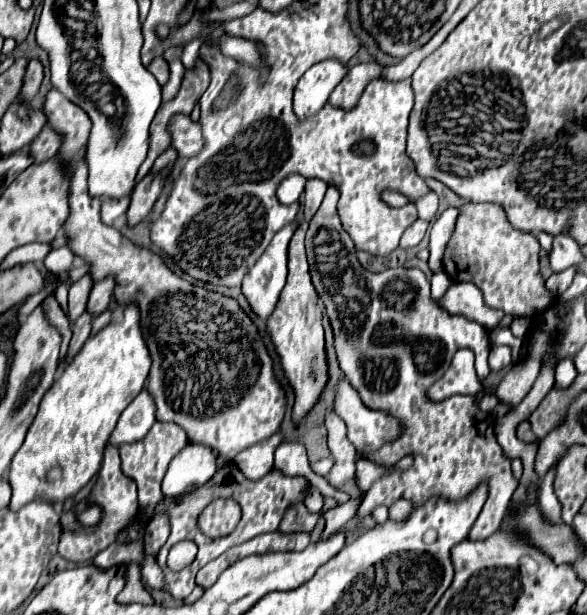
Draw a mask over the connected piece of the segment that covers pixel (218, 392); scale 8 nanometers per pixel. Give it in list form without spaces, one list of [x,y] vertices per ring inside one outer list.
[[[50,89],[46,95],[46,101],[42,105],[42,113],[46,115],[46,125],[52,127],[60,137],[62,145],[56,153],[56,157],[62,161],[62,167],[70,173],[70,191],[68,191],[68,205],[70,215],[64,223],[64,231],[68,237],[68,247],[74,255],[82,257],[90,265],[92,281],[98,283],[106,277],[114,277],[114,299],[118,305],[136,303],[140,309],[140,329],[144,335],[144,341],[150,351],[152,367],[148,373],[146,389],[152,393],[156,401],[156,419],[158,421],[174,421],[180,427],[184,427],[190,441],[200,441],[204,445],[212,445],[220,457],[232,459],[236,453],[246,449],[248,445],[254,445],[272,433],[278,431],[286,397],[274,379],[272,371],[272,359],[258,335],[258,329],[248,319],[248,315],[238,307],[238,303],[230,297],[224,297],[220,293],[208,291],[204,287],[196,287],[188,283],[186,279],[180,279],[174,275],[162,261],[160,255],[138,247],[134,243],[122,245],[122,235],[118,229],[102,225],[100,221],[100,205],[102,199],[92,197],[86,187],[88,179],[88,165],[86,165],[86,147],[88,147],[88,135],[92,129],[90,117],[80,109],[78,105],[72,105],[66,101],[60,91]]]

